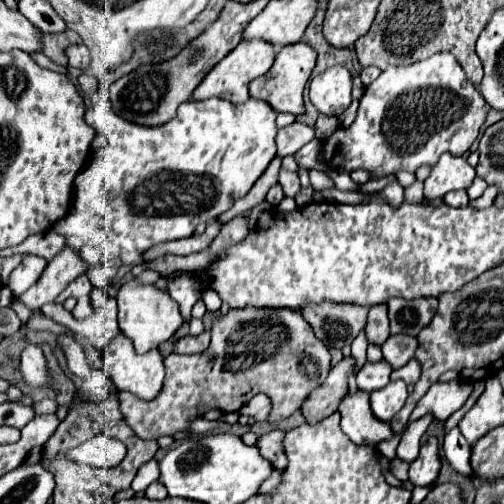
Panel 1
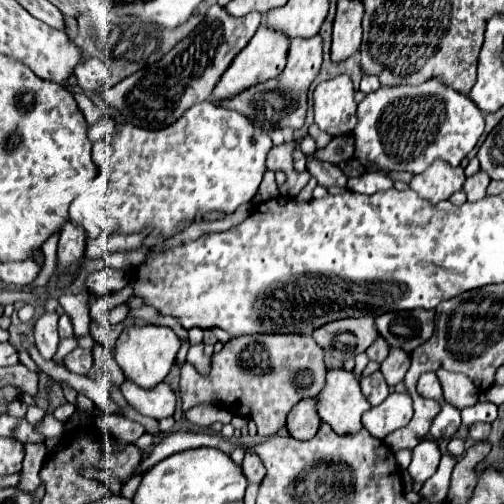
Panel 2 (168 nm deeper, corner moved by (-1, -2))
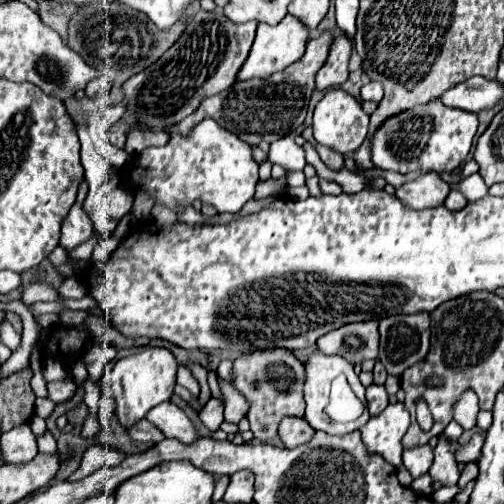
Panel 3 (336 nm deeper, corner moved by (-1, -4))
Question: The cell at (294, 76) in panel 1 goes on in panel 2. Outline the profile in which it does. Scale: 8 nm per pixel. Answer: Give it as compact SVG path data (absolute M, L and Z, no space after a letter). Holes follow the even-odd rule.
M314 35L314 37L308 37L308 39L298 39L296 37L296 39L290 41L286 69L278 77L274 77L266 83L258 83L254 87L248 87L238 95L232 95L224 101L218 101L216 105L238 111L238 113L250 117L250 121L264 131L284 129L284 127L300 129L304 125L304 119L306 119L308 87L314 81L314 77L318 75L320 65L322 65L322 37L320 35Z

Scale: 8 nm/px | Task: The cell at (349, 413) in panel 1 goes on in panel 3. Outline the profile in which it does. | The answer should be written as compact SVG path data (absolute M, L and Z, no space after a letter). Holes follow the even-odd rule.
M316 351L316 353L308 359L308 363L306 363L306 383L304 383L306 415L304 415L304 417L306 417L306 421L308 421L314 429L324 431L324 433L328 433L328 435L346 435L346 433L350 433L350 431L354 431L354 429L360 429L360 427L362 427L362 425L366 425L366 423L368 423L368 419L370 419L370 415L360 415L360 417L358 417L356 421L352 421L352 423L336 423L336 421L332 421L332 419L326 415L326 407L328 407L326 399L329 399L330 403L332 381L334 381L336 377L340 377L340 375L344 375L344 377L346 377L348 385L350 385L350 387L352 387L352 391L354 391L354 395L364 403L365 410L367 405L365 398L366 388L360 382L359 376L354 373L352 363L348 363L346 359L340 359L338 355L324 355L324 353L320 353L320 351Z

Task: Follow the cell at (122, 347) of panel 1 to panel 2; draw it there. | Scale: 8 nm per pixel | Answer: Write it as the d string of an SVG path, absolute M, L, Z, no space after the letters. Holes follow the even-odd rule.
M124 381L122 395L138 413L152 417L156 421L164 417L172 417L176 411L176 395L166 383L156 385L152 393L144 393L144 389L136 389L136 385L132 385L130 381Z

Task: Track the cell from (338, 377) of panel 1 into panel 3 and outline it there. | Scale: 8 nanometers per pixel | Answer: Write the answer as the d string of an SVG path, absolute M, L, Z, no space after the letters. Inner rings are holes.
M286 417L280 423L278 435L284 441L286 447L300 447L304 443L308 443L314 437L314 429L310 427L310 423L304 417Z

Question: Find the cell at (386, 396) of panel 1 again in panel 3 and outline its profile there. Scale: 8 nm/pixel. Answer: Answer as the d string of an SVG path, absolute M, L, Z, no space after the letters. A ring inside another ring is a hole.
M390 403L380 415L370 417L370 421L360 429L362 441L370 453L382 455L394 467L402 465L402 445L400 439L410 427L410 413L404 403Z

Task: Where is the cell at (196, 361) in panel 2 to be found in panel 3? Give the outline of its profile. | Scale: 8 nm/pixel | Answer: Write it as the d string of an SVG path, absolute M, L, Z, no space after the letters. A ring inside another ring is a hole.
M210 397L210 401L200 411L200 419L210 431L216 431L224 421L224 403L216 397Z

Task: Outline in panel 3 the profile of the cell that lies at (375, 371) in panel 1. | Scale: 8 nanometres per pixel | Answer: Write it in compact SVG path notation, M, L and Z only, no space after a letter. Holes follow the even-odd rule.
M372 383L370 387L366 387L366 401L368 401L368 411L370 415L378 415L386 409L388 405L388 395L384 385L376 385Z

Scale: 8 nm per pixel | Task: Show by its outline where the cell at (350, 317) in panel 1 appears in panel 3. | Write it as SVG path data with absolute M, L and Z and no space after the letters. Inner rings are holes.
M350 323L318 339L318 349L326 355L340 355L352 365L378 357L378 323Z

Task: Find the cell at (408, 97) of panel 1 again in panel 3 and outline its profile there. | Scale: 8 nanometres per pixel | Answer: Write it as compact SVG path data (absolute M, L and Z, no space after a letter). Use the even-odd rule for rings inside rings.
M440 99L428 101L424 105L416 105L400 115L388 117L378 131L374 131L372 143L372 163L378 169L390 169L398 173L408 171L438 171L450 173L454 171L468 155L474 135L478 131L478 117L476 113L444 107Z

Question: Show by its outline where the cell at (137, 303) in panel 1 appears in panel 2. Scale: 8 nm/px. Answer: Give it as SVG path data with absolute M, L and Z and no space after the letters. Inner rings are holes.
M130 325L124 329L124 333L118 337L116 343L116 363L122 369L124 377L132 383L136 383L142 389L154 389L158 383L166 379L170 373L170 367L178 355L180 349L180 339L170 327L154 327L154 325Z

